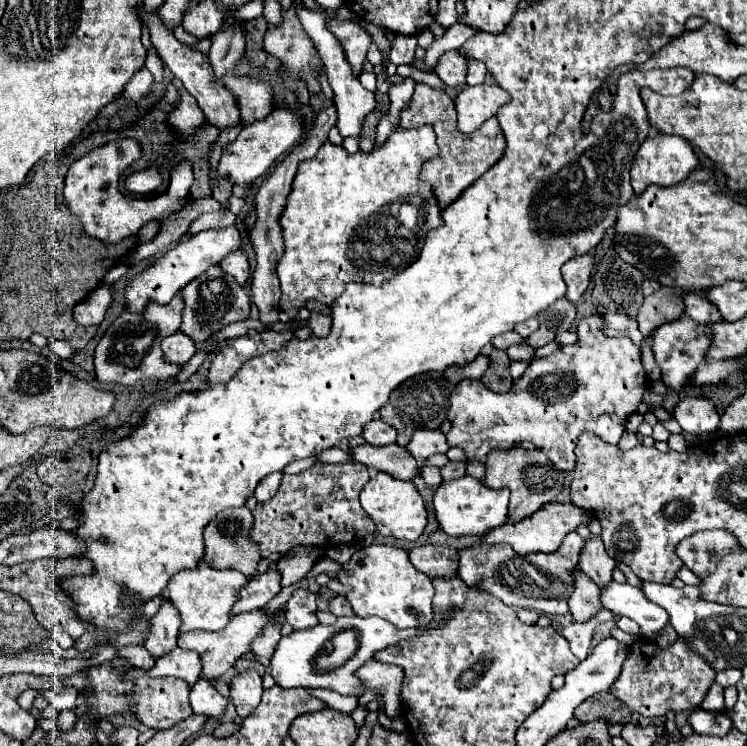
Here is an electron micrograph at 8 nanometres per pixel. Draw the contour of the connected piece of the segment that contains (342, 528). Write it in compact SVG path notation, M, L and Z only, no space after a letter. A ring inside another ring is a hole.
M319 462L305 472L299 472L293 476L285 474L277 494L269 502L257 504L253 512L255 516L253 540L259 544L261 556L269 558L275 552L285 554L287 550L299 544L309 544L309 546L327 546L331 542L335 542L335 546L349 544L349 542L361 540L369 532L375 532L371 518L365 514L365 510L361 510L361 504L359 504L359 494L361 494L361 488L367 484L367 480L369 480L369 470L363 464L321 464Z

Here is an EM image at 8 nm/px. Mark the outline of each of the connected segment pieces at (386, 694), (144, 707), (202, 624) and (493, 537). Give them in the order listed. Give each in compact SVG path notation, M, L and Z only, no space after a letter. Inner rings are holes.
M369 660L361 670L357 670L357 678L365 682L365 690L381 690L381 702L387 716L399 716L399 692L403 678L403 670L399 666Z
M139 678L135 684L135 716L149 728L155 730L165 730L175 726L177 722L189 718L193 714L189 706L189 684L179 678Z
M205 562L199 564L195 570L179 570L169 580L169 600L179 610L181 616L181 634L191 630L221 630L231 616L231 608L239 598L241 586L245 586L249 578L245 578L237 570L215 570L209 568Z
M545 504L541 510L525 516L519 522L505 522L503 526L497 526L497 530L491 530L489 534L481 536L481 542L485 544L509 544L517 554L525 556L529 552L553 552L561 546L567 532L575 530L579 522L589 522L591 512L583 510L575 504Z

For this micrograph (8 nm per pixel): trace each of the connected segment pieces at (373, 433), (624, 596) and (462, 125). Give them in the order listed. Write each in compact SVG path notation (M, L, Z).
M371 420L365 426L365 430L363 430L361 436L371 446L385 446L385 444L393 444L397 440L395 428L389 426L389 424L385 424L385 422L381 422L381 420Z
M609 582L609 588L601 590L601 606L615 616L627 616L641 626L643 638L655 638L655 634L667 624L669 616L663 608L649 602L645 594L629 582Z
M465 86L457 100L457 126L461 132L473 132L477 130L487 118L495 116L497 110L509 102L509 94L501 90L501 86Z

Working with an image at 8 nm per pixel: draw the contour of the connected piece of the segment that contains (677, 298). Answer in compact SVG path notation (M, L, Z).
M659 288L655 294L647 296L639 314L637 314L637 322L639 322L639 332L643 334L643 338L651 338L653 330L657 330L657 326L665 324L665 322L675 322L677 318L681 318L683 314L683 306L681 306L681 292L677 290L669 290L669 288Z

